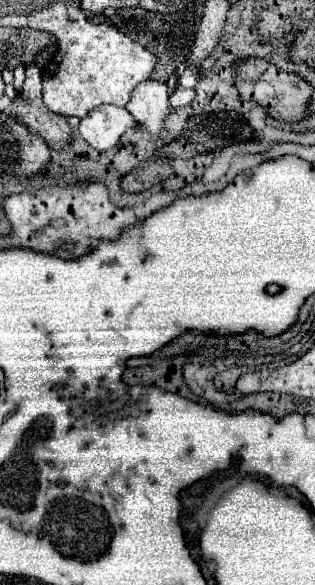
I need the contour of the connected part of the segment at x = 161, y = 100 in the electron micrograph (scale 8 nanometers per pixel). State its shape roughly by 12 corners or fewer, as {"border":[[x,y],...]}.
{"border":[[146,79],[126,109],[150,133],[160,135],[170,89]]}

